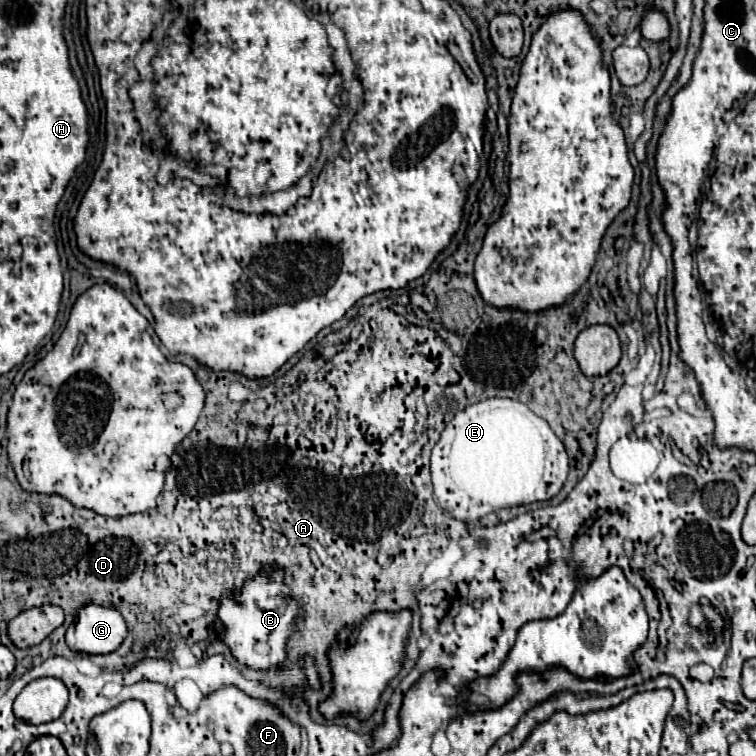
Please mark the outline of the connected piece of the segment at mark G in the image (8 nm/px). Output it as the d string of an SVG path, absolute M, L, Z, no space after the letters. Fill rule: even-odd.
M84 605L74 623L66 629L66 645L72 651L90 655L104 655L116 651L128 629L122 615L116 609L100 605Z

